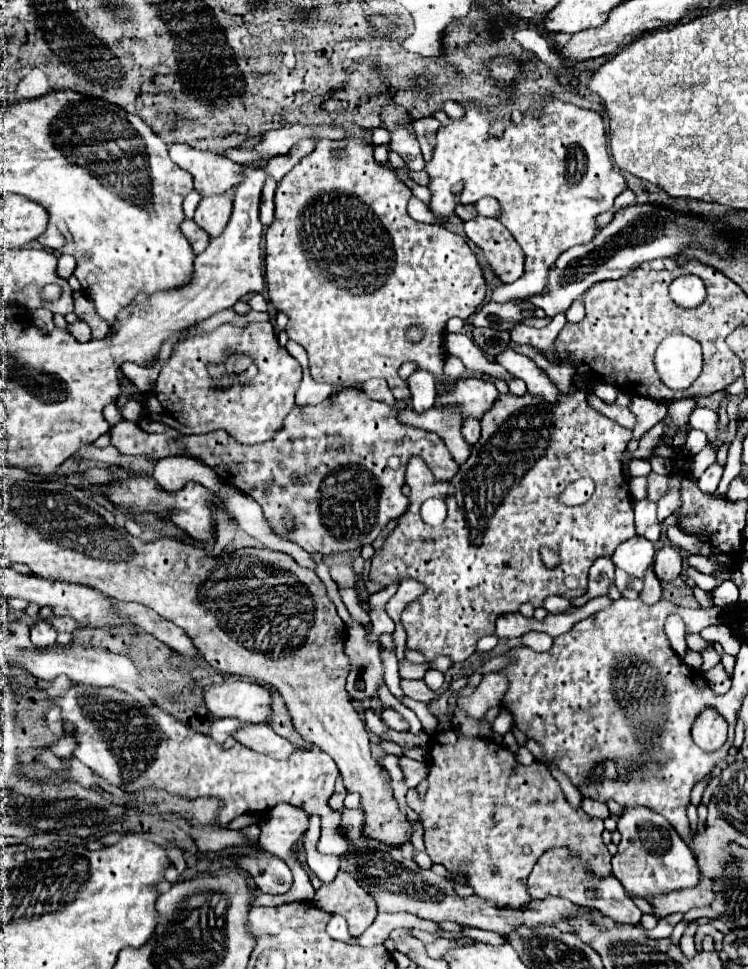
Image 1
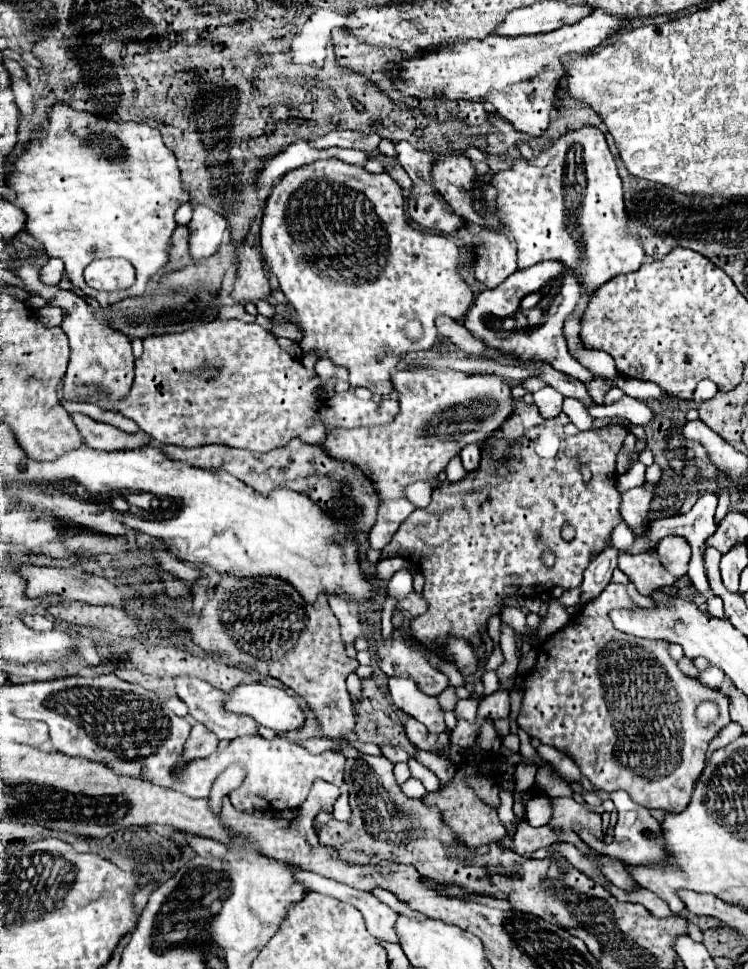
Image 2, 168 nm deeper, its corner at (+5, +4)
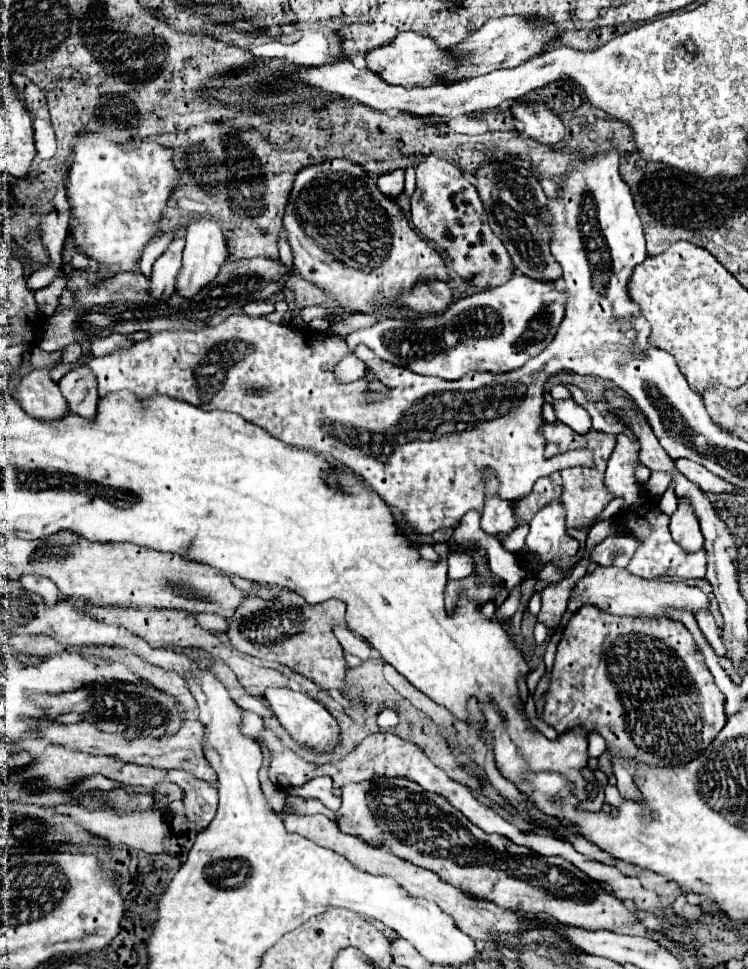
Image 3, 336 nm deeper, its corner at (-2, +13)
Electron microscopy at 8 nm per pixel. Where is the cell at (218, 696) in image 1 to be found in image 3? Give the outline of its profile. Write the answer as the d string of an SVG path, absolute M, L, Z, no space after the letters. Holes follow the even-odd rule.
M285 687L267 689L263 699L271 705L279 723L285 727L285 731L291 735L291 739L295 739L297 745L309 747L317 753L331 753L339 745L339 733L341 733L339 725L333 719L333 715L321 703L317 703L311 697L297 693L293 689L285 689Z

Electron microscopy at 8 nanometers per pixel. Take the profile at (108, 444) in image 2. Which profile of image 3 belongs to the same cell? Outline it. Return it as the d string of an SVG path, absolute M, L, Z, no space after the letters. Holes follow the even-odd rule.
M89 365L77 367L69 371L61 381L59 389L63 397L67 399L67 405L73 413L93 419L95 417L95 407L97 407L97 381Z

